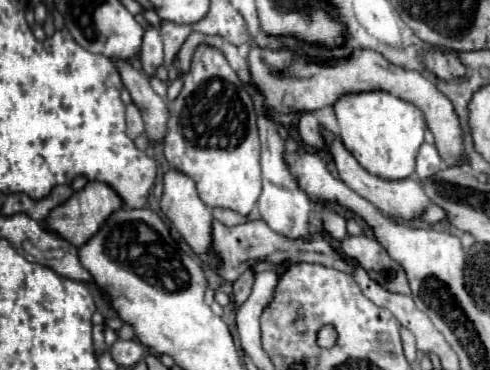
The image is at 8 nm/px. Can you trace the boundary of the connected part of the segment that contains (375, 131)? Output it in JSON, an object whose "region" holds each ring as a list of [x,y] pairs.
{"region":[[[385,90],[343,94],[333,104],[333,112],[341,130],[341,140],[355,160],[375,176],[385,180],[409,178],[415,172],[415,158],[427,130],[421,110]]]}

